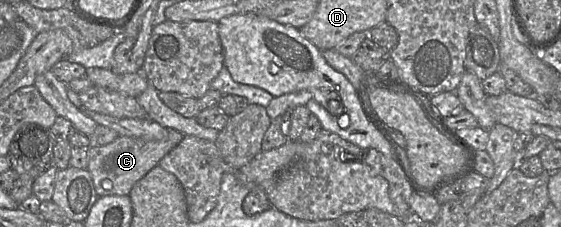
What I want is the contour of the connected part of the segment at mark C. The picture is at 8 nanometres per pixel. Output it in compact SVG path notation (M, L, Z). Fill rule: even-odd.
M168 129L167 135L158 141L144 141L142 139L119 136L107 145L89 147L87 170L92 177L98 197L129 195L133 186L157 166L160 160L173 150L183 138L184 135L181 132ZM103 179L109 179L113 184L112 188L105 190L101 184Z

